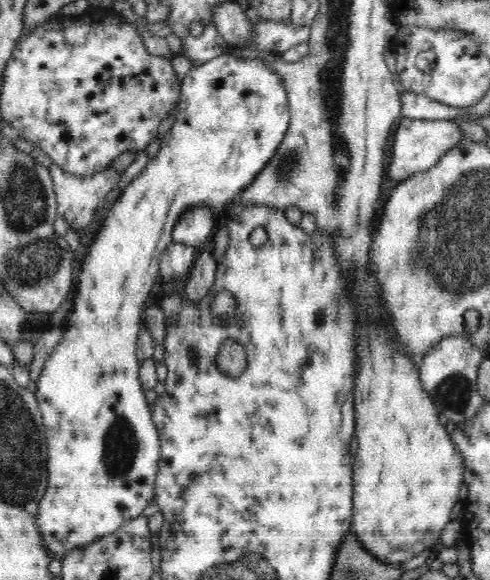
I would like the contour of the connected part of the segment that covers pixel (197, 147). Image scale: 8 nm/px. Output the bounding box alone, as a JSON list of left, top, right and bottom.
[35,51,290,559]

